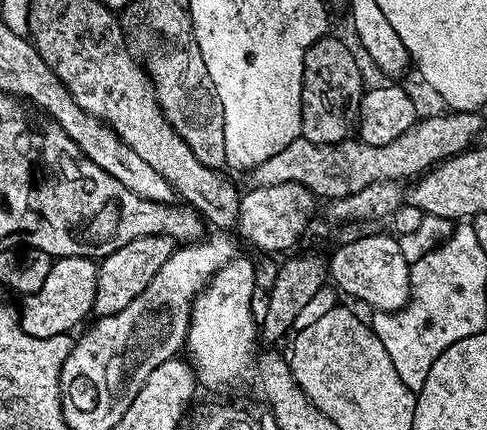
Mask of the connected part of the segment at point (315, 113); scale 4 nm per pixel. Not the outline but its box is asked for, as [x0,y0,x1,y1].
[300,36,366,146]

